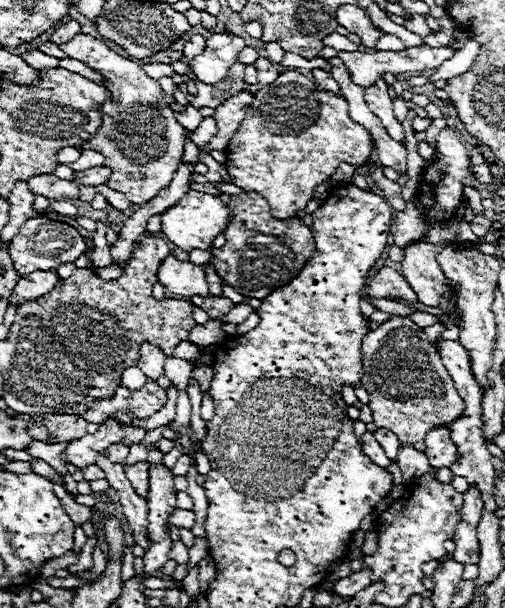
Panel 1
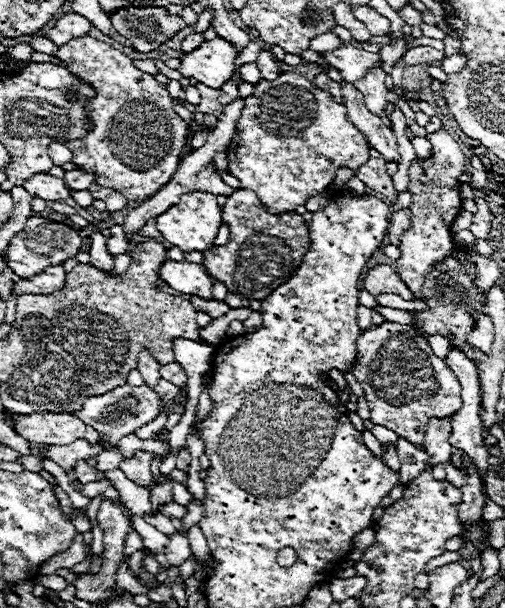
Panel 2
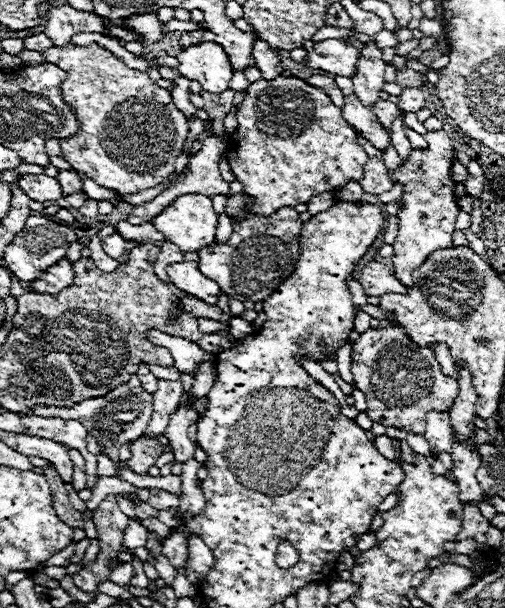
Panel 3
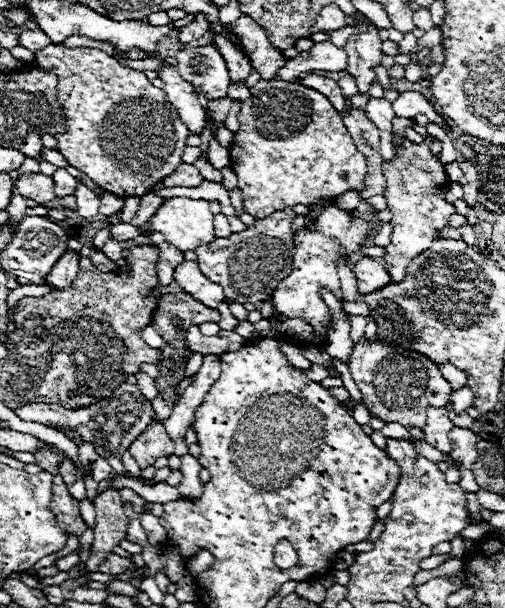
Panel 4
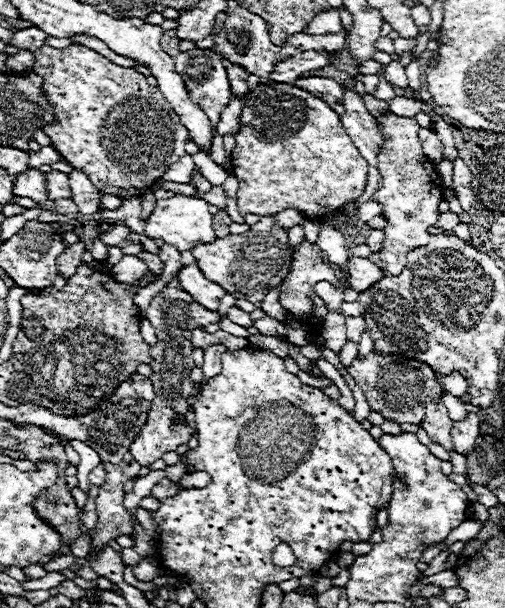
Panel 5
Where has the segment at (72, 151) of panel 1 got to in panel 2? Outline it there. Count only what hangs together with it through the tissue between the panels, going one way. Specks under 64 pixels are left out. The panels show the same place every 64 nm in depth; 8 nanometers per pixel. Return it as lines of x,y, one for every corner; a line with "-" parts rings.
60,142
50,144
48,152
50,152
50,158
52,158
56,164
64,164
64,162
70,162
70,160
72,160
72,152
70,152
64,144
60,144

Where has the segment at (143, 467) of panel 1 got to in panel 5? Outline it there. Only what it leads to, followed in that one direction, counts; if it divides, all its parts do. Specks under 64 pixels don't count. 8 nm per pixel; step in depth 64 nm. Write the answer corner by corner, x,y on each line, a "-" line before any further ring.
166,286
164,292
160,292
150,308
148,308
146,316
150,320
150,324
156,330
156,338
158,342
152,344
150,348
150,366
152,366
152,384
154,384
154,392
156,392
156,400
150,406
148,412
148,420
146,426
142,426
142,432
136,436
130,454
136,458
136,462
140,466
148,466
154,460
158,460
164,452
172,452
176,450
180,444
186,444
192,438
192,426
188,424
188,420
184,418
180,424
176,424
172,428
172,420
176,414
184,414
188,408
188,396
192,394
192,390
196,388
196,382
190,380
190,372
194,368
194,360
192,360
192,330
194,328
204,328
206,324
216,324
220,320
218,312
210,312
206,308
202,308
198,302
192,300
192,296
180,288
170,288

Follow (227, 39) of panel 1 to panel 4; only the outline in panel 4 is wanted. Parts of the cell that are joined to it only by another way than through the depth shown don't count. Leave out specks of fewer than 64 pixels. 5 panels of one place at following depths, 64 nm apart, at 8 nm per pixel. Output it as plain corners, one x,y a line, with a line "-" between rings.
208,44
200,48
184,48
176,54
180,76
204,94
206,100
228,96
230,76
220,52

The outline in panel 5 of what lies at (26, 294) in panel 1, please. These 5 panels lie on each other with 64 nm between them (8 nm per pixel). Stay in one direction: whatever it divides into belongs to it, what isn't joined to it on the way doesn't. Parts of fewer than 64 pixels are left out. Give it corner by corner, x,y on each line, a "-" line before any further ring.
78,240
76,244
70,244
70,246
62,252
62,256
58,258
58,270
60,270
66,278
70,278
70,276
76,272
76,268
80,266
84,252
86,252
86,244
84,244
82,240

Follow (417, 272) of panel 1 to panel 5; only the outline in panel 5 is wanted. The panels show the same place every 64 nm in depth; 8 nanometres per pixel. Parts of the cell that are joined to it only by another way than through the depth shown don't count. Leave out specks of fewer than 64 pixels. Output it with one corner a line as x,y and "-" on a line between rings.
384,116
378,120
378,130
382,134
382,144
378,150
378,172
382,174
382,188
372,196
374,202
382,206
382,216
386,218
384,226
384,248
380,254
382,270
390,274
402,272
406,266
406,252
410,248
428,244
428,226
434,226
438,220
438,204
442,202
442,182
436,174
434,164
424,156
418,140
418,122
414,118

